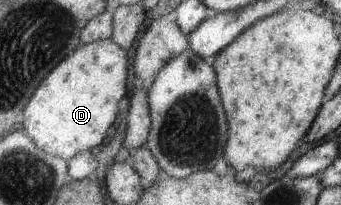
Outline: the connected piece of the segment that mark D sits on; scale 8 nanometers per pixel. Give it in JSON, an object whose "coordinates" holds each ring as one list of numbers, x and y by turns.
{"coordinates":[[112,38,81,44,50,74,25,109,25,130,39,148,65,160,101,146,117,122,121,100,127,96,127,49]]}

